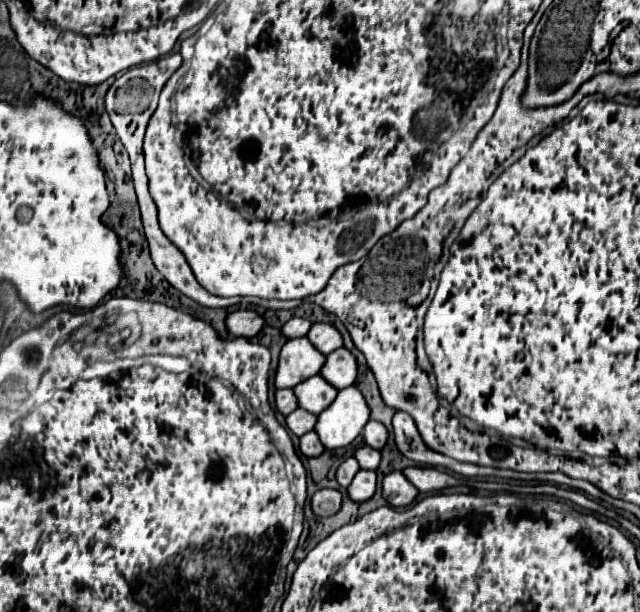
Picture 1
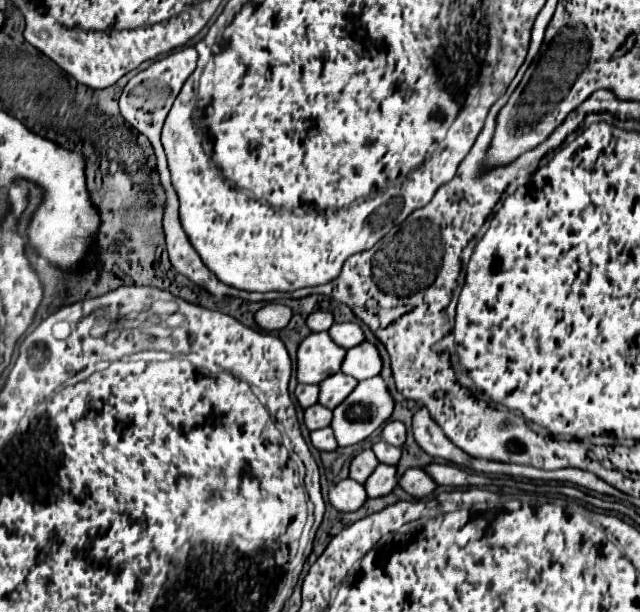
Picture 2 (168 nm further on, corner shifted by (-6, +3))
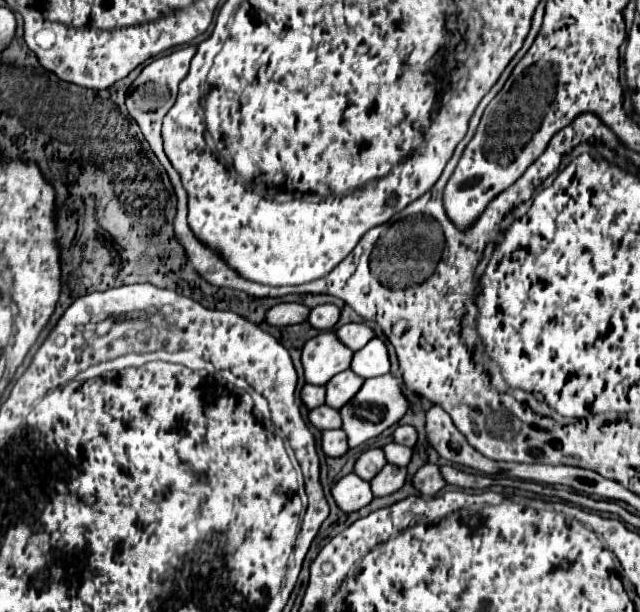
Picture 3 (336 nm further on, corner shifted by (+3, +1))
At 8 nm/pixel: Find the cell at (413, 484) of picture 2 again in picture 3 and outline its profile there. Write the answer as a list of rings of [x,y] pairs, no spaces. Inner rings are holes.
[[[427,463],[427,465],[423,465],[423,467],[417,471],[417,475],[413,477],[413,485],[415,485],[423,495],[433,497],[433,495],[437,495],[447,483],[445,483],[443,475],[439,475],[439,465]]]

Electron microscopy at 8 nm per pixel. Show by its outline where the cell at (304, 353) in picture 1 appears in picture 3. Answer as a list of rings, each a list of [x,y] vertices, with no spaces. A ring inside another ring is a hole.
[[[323,331],[309,339],[303,347],[305,381],[311,385],[327,385],[331,377],[349,369],[353,351],[339,341],[335,331]]]

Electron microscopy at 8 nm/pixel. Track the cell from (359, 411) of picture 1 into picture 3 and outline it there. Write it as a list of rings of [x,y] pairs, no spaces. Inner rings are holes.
[[[391,373],[367,379],[365,385],[361,387],[361,391],[341,409],[343,431],[349,437],[349,445],[359,447],[361,443],[381,435],[385,429],[389,429],[399,419],[403,419],[407,409],[409,409],[409,401],[407,401],[407,397],[403,393],[403,381],[401,379],[397,379]]]

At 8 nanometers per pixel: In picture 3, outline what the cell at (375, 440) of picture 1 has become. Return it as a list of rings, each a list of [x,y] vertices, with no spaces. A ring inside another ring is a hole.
[[[399,425],[393,433],[395,441],[401,443],[401,445],[407,445],[407,447],[415,447],[417,443],[417,429],[411,427],[411,425]]]

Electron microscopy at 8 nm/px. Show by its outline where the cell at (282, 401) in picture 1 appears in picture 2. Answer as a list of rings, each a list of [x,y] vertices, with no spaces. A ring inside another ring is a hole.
[[[296,385],[294,395],[296,395],[296,401],[300,403],[300,407],[306,409],[318,401],[318,385]]]

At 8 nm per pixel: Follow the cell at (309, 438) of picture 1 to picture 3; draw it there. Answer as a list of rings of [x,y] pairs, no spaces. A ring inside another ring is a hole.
[[[337,429],[337,431],[323,431],[323,451],[329,457],[343,457],[349,451],[347,435],[343,435],[341,429]]]

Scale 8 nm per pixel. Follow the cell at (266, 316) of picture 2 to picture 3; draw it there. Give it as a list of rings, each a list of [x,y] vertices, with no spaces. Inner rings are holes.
[[[279,303],[267,313],[267,323],[275,327],[285,327],[285,325],[295,325],[307,321],[311,309],[305,307],[303,303]]]

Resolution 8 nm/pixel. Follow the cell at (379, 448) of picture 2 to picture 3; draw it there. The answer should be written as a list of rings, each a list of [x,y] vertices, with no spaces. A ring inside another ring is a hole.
[[[389,443],[383,447],[383,451],[385,451],[387,461],[393,465],[399,465],[399,467],[407,467],[411,461],[411,455],[413,455],[411,447],[403,447],[399,443]]]

